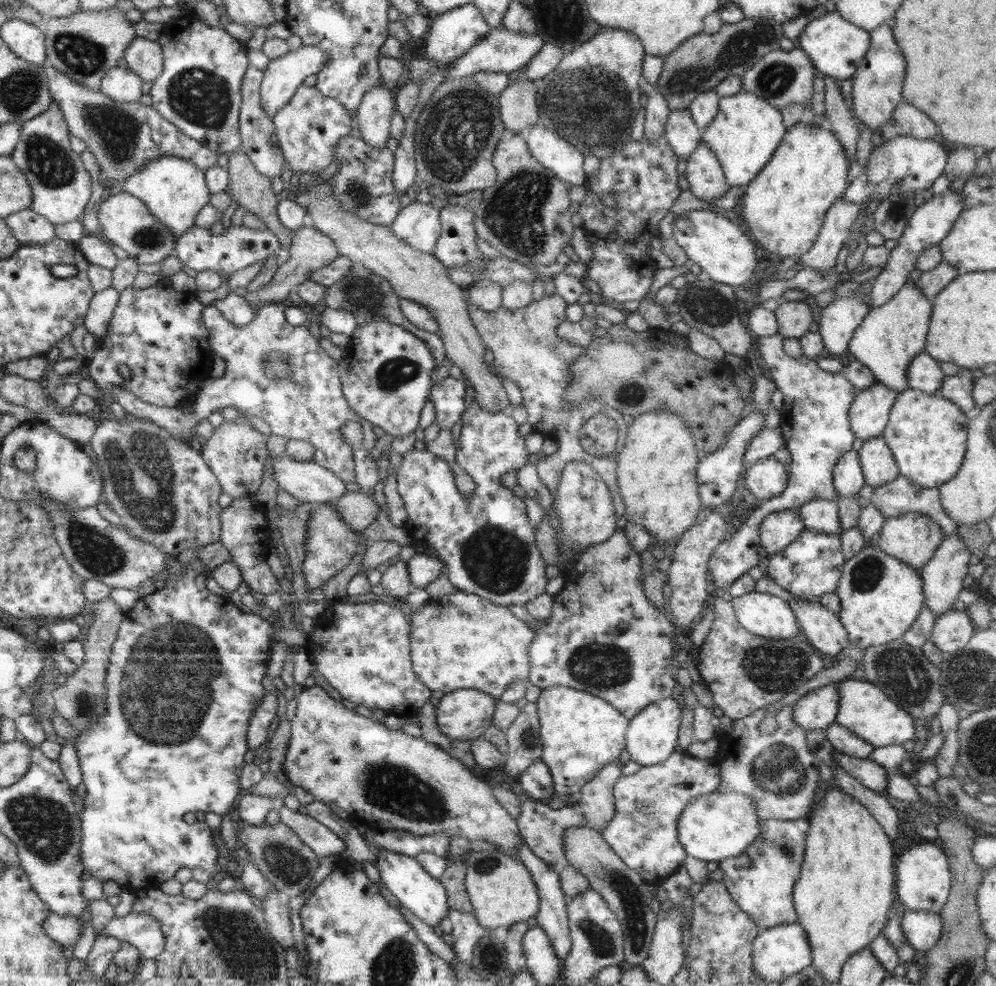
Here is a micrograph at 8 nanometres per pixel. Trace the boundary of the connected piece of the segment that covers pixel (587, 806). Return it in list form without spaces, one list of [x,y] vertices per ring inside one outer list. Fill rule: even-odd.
[[[618,762],[606,764],[594,778],[591,778],[581,788],[577,802],[582,816],[592,829],[602,830],[615,813],[615,798],[613,788],[622,775],[622,767]]]

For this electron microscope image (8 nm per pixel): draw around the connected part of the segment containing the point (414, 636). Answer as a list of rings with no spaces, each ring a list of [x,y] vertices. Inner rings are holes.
[[[458,590],[440,598],[431,598],[418,610],[411,610],[412,671],[431,691],[449,693],[460,689],[474,689],[488,693],[500,701],[500,695],[514,681],[529,680],[529,649],[535,638],[535,630],[527,626],[527,621],[518,620],[508,607]]]

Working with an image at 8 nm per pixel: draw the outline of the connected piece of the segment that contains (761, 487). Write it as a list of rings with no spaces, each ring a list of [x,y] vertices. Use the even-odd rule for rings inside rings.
[[[774,455],[760,459],[746,470],[745,483],[759,500],[778,496],[788,484],[787,465],[778,461]]]

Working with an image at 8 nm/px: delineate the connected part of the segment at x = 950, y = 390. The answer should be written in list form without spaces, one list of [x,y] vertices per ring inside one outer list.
[[[961,369],[957,375],[945,377],[937,394],[957,404],[966,413],[976,408],[972,397],[975,378],[972,370]]]

